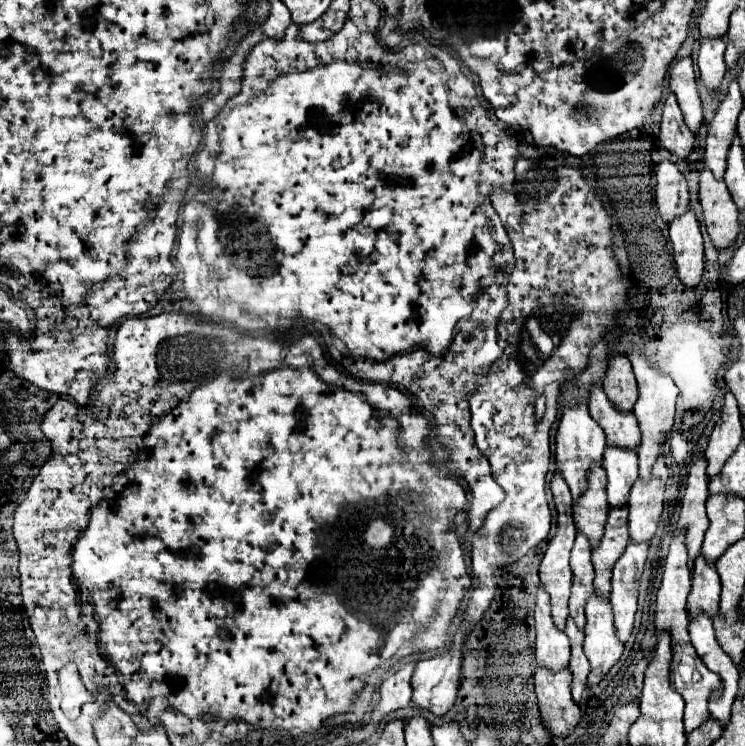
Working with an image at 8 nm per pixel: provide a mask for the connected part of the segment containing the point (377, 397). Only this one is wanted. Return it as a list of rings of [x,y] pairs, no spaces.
[[[363,382],[363,396],[369,404],[373,404],[381,410],[387,410],[391,414],[411,410],[409,398],[389,384],[367,384],[367,382]]]

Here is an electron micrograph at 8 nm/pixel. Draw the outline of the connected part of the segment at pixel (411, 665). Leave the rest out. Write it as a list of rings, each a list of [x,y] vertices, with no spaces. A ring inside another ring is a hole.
[[[407,662],[399,672],[395,672],[393,676],[385,678],[383,684],[379,686],[379,704],[373,712],[377,712],[377,722],[399,708],[405,708],[411,700],[411,676],[415,672],[415,662]]]

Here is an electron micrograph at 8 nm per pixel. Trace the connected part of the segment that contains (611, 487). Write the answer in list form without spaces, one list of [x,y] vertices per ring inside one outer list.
[[[605,448],[603,468],[607,472],[607,496],[611,506],[627,504],[629,490],[637,480],[637,452],[625,448]]]

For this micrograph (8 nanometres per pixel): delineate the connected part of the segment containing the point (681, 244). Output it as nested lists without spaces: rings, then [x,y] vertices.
[[[691,208],[669,224],[669,236],[675,250],[673,256],[679,278],[689,288],[697,286],[703,274],[705,260],[703,260],[703,236],[695,212]]]

